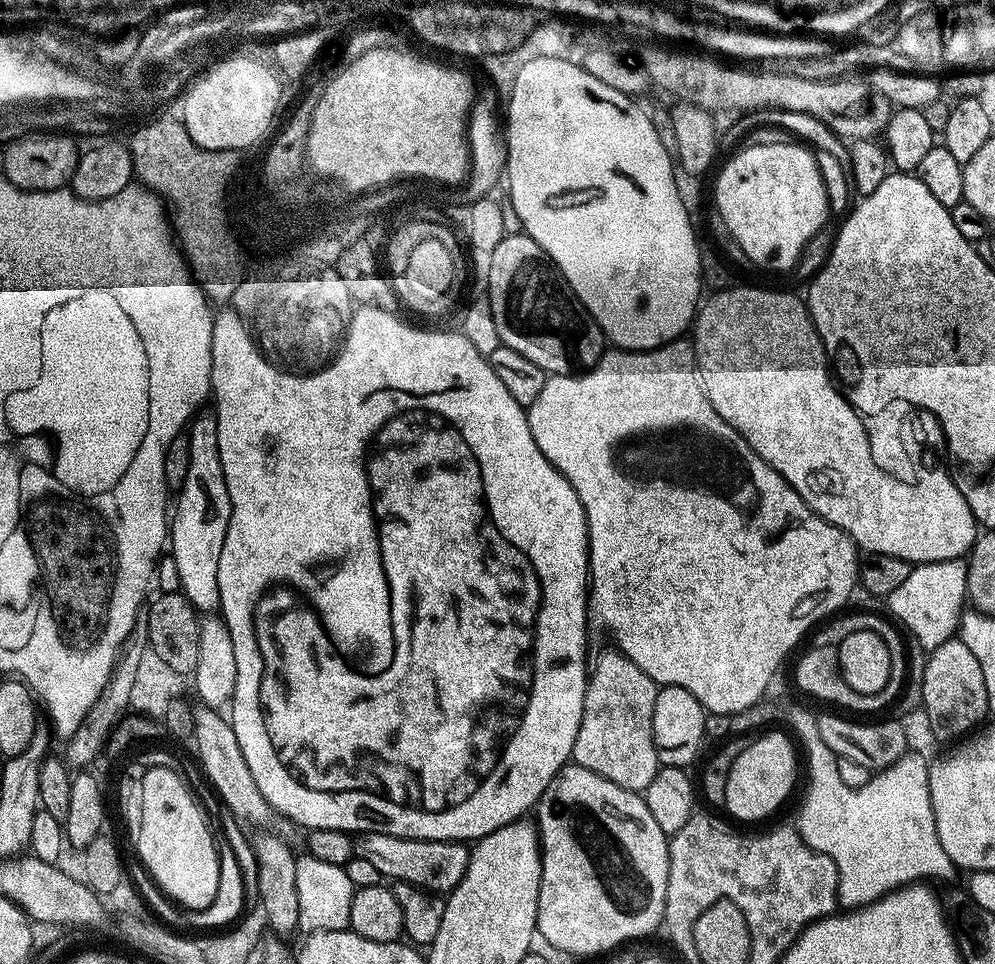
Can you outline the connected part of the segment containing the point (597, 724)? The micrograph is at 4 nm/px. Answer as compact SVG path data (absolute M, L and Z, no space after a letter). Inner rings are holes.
M619 650L604 652L591 665L582 722L570 757L571 763L586 766L610 782L642 794L662 767L654 746L654 702L658 685Z

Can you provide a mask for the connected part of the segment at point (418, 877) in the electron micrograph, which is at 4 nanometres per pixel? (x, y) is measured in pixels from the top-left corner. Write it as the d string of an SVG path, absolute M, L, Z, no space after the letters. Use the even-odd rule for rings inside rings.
M361 832L354 840L354 855L370 862L378 869L382 878L389 876L389 881L402 884L413 884L425 892L447 894L453 892L462 882L468 865L470 848L467 843L455 840L411 840L410 838L394 838L394 834L378 834L377 832Z

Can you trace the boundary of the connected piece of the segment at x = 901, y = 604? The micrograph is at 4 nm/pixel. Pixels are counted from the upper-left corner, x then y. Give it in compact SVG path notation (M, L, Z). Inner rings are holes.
M963 559L943 560L942 562L934 562L933 564L918 564L913 567L912 573L906 578L906 582L902 582L902 586L898 586L898 590L886 597L886 604L893 612L891 615L895 617L901 625L905 624L909 628L910 636L917 639L925 650L931 650L942 646L942 642L953 639L957 635L956 627L960 624L960 611L963 610L964 604L966 608L966 597L968 595L968 565Z

